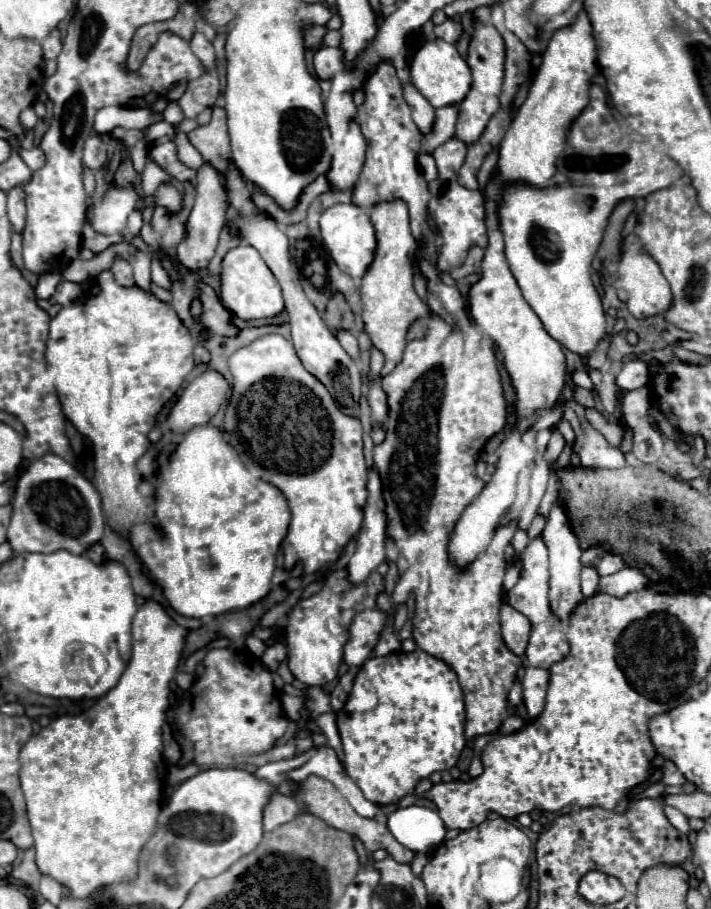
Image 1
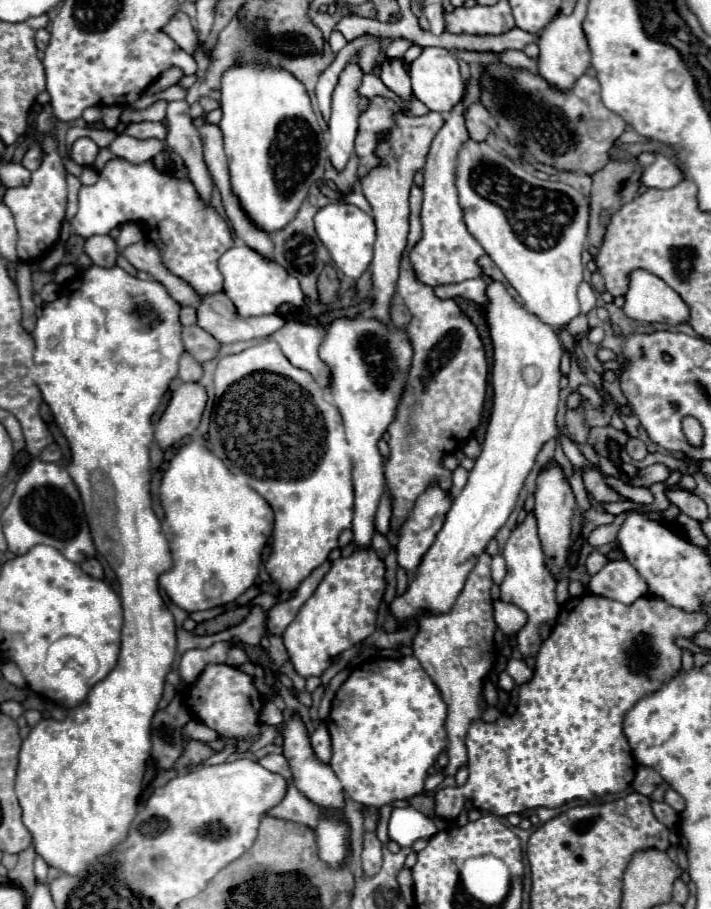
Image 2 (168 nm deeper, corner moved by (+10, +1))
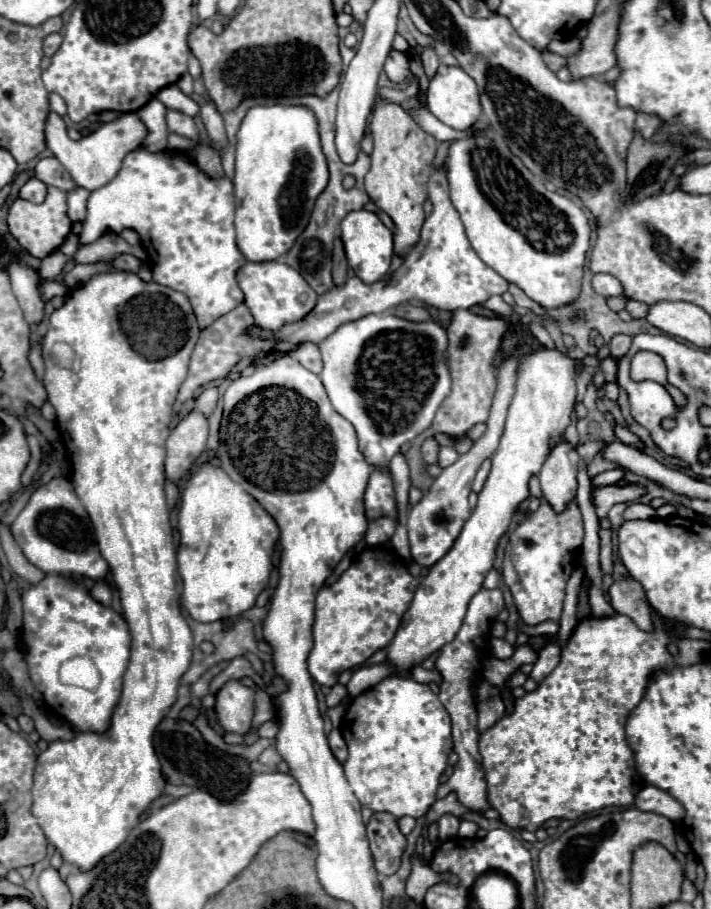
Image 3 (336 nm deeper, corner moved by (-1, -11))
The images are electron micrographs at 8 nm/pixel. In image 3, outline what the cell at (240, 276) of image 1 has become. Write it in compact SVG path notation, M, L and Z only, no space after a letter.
M247 262L239 272L237 272L237 282L245 294L245 304L249 306L255 324L263 330L279 330L285 324L303 320L317 304L317 294L305 278L285 262Z

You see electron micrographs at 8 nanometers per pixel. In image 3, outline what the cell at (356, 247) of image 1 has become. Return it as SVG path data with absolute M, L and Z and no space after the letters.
M369 210L349 212L341 222L341 240L345 246L349 266L365 284L373 284L389 272L393 256L393 232L379 220L375 212Z

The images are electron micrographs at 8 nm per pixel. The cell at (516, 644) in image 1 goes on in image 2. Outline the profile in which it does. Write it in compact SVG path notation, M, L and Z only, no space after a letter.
M502 600L494 602L494 620L506 638L512 638L528 620L528 616L514 604L506 604Z

